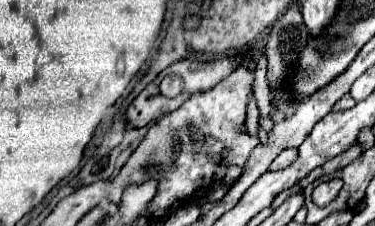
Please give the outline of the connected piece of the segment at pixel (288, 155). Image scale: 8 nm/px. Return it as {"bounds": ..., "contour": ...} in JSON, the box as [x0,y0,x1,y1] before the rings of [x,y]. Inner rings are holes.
{"bounds":[270,148,298,170],"contour":[[[286,148],[274,158],[274,162],[270,164],[270,170],[282,170],[282,168],[290,166],[296,158],[298,158],[298,148]]]}

